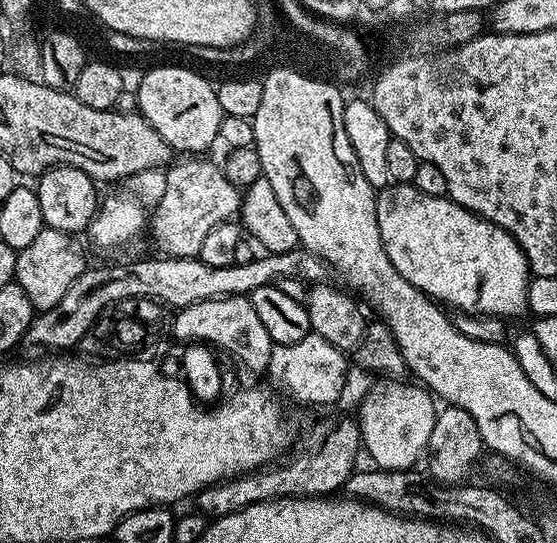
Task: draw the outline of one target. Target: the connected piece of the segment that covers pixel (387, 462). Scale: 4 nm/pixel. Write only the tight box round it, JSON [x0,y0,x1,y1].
[357,378,437,469]

